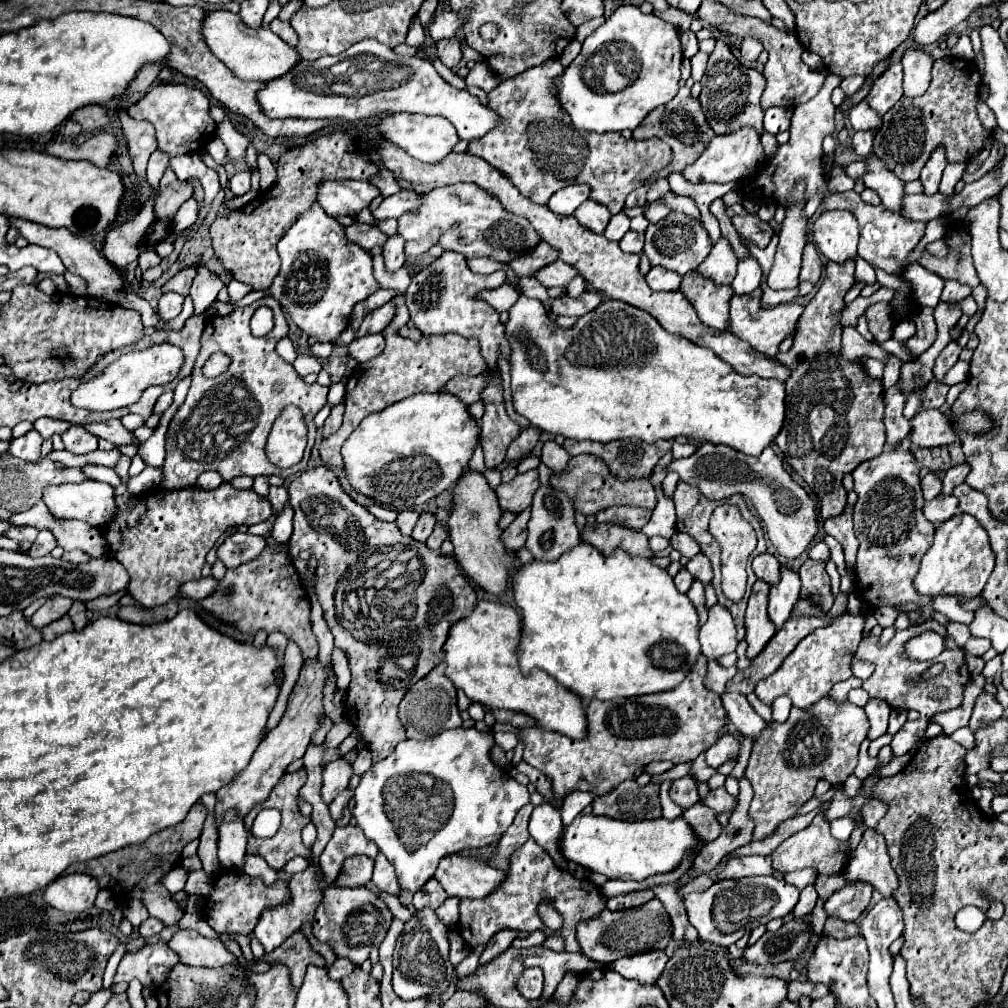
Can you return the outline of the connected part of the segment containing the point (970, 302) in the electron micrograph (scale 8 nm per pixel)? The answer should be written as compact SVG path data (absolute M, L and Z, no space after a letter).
M968 295L968 297L962 299L962 301L950 301L948 305L950 305L950 307L960 307L962 313L966 313L966 315L974 315L976 309L978 309L978 305L976 305L976 301L974 301L972 295Z

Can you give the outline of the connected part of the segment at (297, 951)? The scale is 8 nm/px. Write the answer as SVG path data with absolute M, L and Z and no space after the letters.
M302 931L292 933L292 937L288 937L276 951L272 951L270 955L264 955L262 961L284 963L290 969L294 987L300 987L300 983L304 981L308 965L324 967L324 957L312 949L312 945L308 943Z

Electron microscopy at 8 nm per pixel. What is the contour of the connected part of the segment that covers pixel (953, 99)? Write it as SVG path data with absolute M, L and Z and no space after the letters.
M958 57L936 59L932 67L932 83L922 97L908 99L902 97L882 119L882 127L874 139L874 153L886 163L890 171L896 173L902 181L914 181L920 175L928 155L934 147L944 145L948 161L966 163L972 159L984 145L990 133L982 127L976 101L982 75L974 61L964 61Z

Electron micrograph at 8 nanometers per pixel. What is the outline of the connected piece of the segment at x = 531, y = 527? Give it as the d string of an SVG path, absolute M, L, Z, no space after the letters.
M540 487L532 501L532 517L528 521L526 549L538 561L556 561L578 543L580 543L580 535L574 523L574 507L568 495L564 495L562 491L556 491L554 487Z

